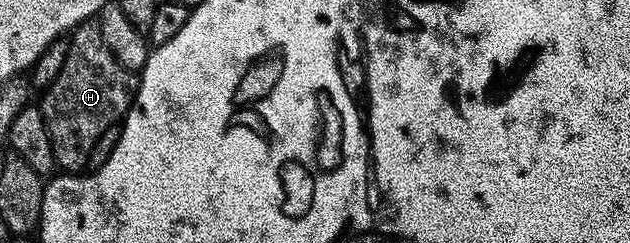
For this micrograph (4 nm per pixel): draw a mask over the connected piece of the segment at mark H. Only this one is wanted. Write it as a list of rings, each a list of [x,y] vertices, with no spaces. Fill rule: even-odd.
[[[84,22],[70,33],[65,66],[42,93],[43,117],[53,146],[53,158],[64,173],[79,174],[87,167],[89,152],[101,134],[118,125],[135,98],[132,73],[123,68],[105,46],[98,23]]]

